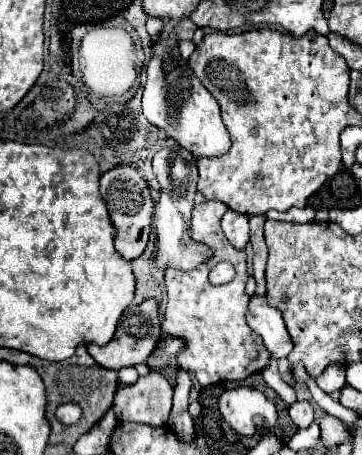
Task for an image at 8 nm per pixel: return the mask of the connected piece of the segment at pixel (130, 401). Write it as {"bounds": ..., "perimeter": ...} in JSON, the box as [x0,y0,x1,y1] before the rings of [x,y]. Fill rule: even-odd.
{"bounds":[112,372,174,426],"perimeter":[[[148,372],[130,386],[118,386],[112,412],[120,422],[166,426],[174,388],[160,372]]]}

